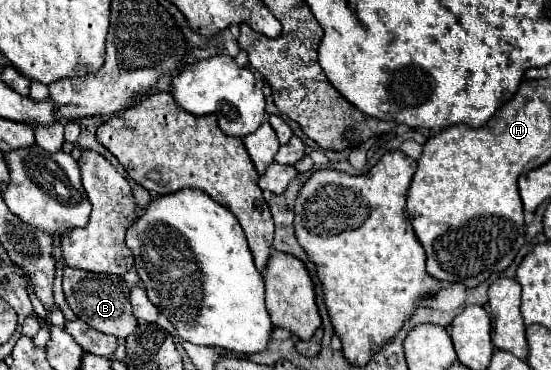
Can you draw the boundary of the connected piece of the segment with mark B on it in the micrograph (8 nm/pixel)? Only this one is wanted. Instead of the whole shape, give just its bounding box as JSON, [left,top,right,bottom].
[63,266,137,338]

